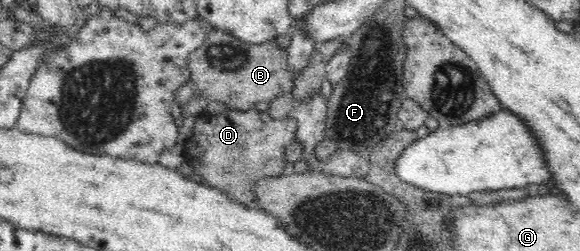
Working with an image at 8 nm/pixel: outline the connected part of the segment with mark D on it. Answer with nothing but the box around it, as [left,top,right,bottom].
[182,109,297,206]

